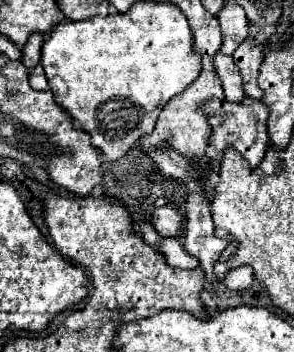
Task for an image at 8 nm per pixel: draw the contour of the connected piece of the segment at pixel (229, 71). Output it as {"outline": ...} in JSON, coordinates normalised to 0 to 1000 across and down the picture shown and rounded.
{"outline":[[[738,153],[731,159],[731,193],[738,193],[738,210],[745,210],[752,233],[759,233],[765,278],[779,290],[813,290],[833,273],[833,261],[827,261],[820,210],[813,210],[813,193],[799,188],[799,176],[793,176],[793,159]]]}

